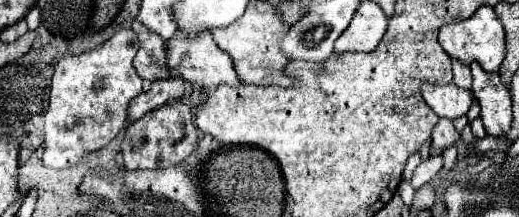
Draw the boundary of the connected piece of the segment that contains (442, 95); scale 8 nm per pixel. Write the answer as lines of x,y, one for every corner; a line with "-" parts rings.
424,83
420,93
422,93
422,99
434,109
438,117
456,119
460,115
466,115
472,103
472,93
454,83
448,83
448,85

